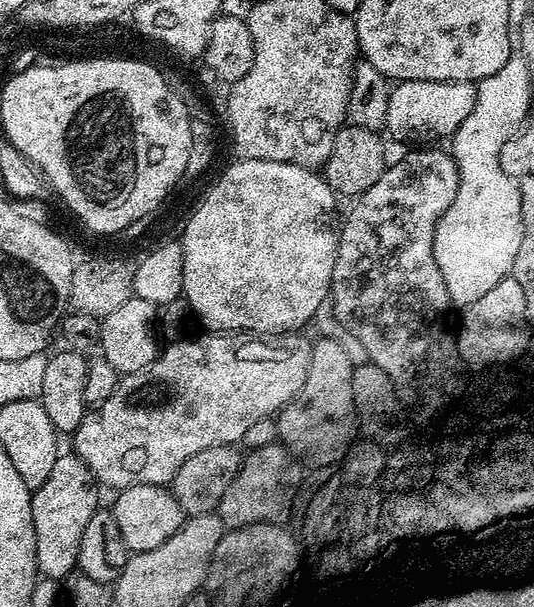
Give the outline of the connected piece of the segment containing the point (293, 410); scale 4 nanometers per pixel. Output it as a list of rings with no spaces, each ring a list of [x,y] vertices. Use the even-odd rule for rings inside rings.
[[[318,339],[311,347],[309,344],[306,376],[302,379],[302,386],[297,395],[276,415],[278,439],[287,452],[295,456],[298,454],[311,465],[334,465],[347,454],[354,423],[356,427],[356,412],[352,401],[353,372],[349,353],[336,340]]]

